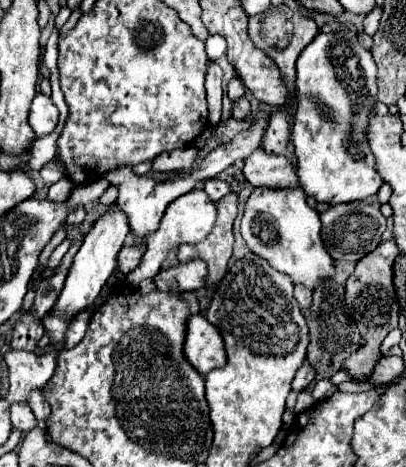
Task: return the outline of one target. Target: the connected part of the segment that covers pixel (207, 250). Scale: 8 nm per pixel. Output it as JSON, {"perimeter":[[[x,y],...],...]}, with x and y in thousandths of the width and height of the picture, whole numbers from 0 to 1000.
{"perimeter":[[[569,411],[559,428],[544,428],[534,437],[534,475],[520,505],[510,505],[510,514],[490,518],[485,527],[441,531],[436,557],[446,565],[461,565],[470,557],[500,557],[510,565],[515,574],[505,600],[510,621],[525,617],[559,582],[559,565],[574,540],[574,471],[584,454],[589,454],[589,433],[584,420]]]}

